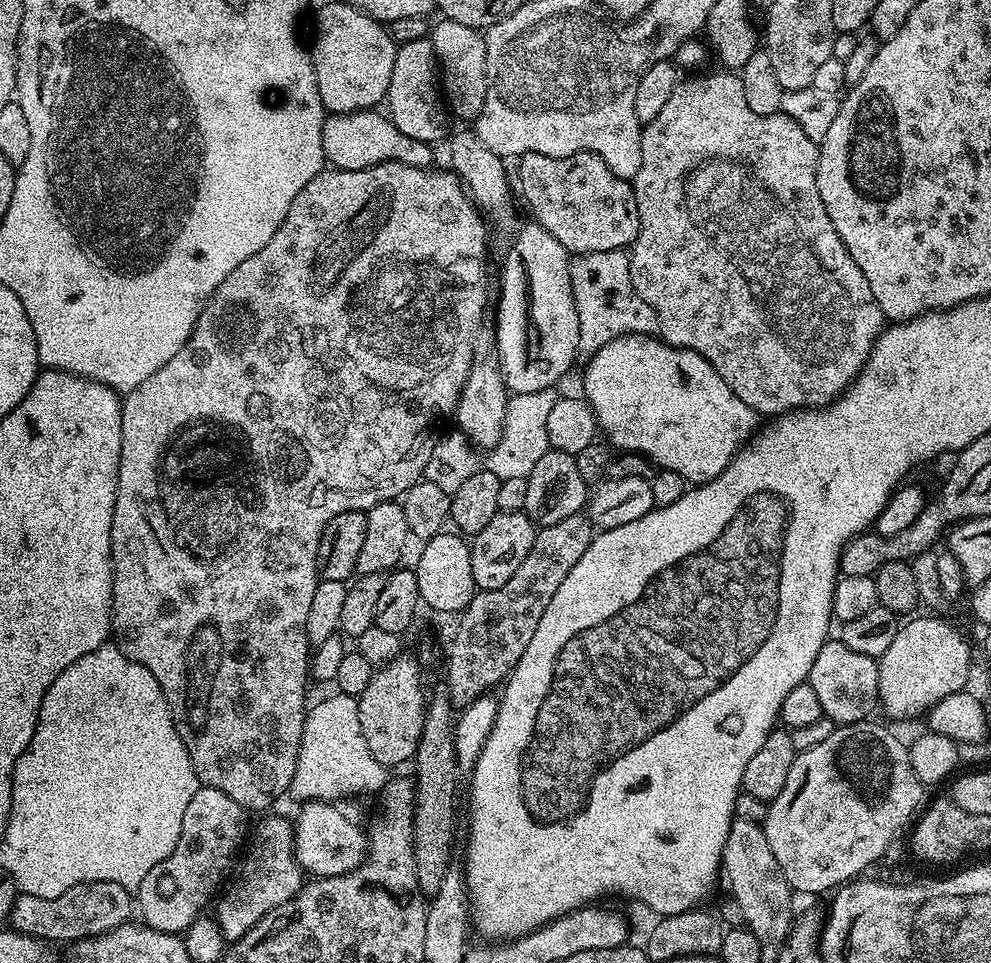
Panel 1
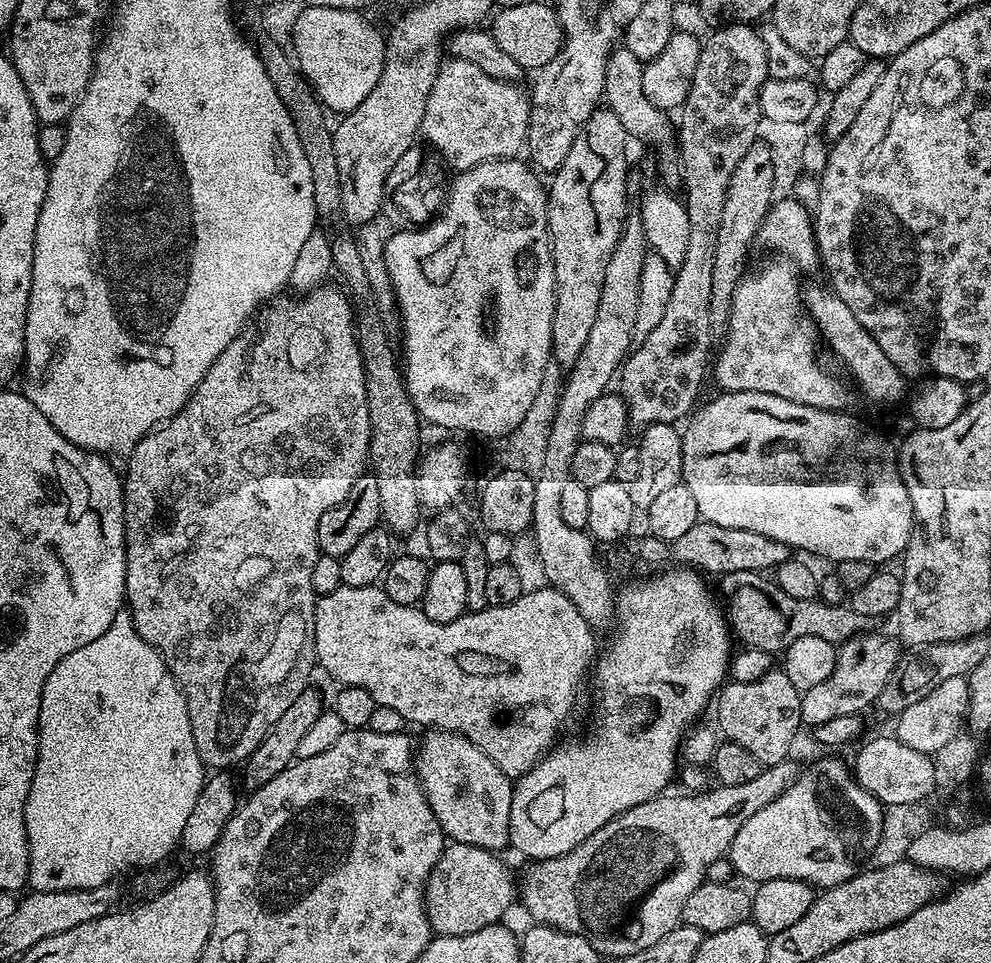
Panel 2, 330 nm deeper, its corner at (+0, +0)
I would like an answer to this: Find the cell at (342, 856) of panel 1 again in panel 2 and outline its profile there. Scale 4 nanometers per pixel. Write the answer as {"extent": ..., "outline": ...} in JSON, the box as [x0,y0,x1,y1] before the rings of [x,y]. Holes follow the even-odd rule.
{"extent":[426,843,518,936],"outline":[[[449,843],[445,847],[444,855],[434,866],[426,885],[426,907],[428,921],[436,936],[461,936],[474,934],[474,930],[482,930],[488,924],[499,924],[505,919],[504,911],[518,896],[518,884],[512,880],[512,872],[499,860],[495,851],[478,846]]]}

